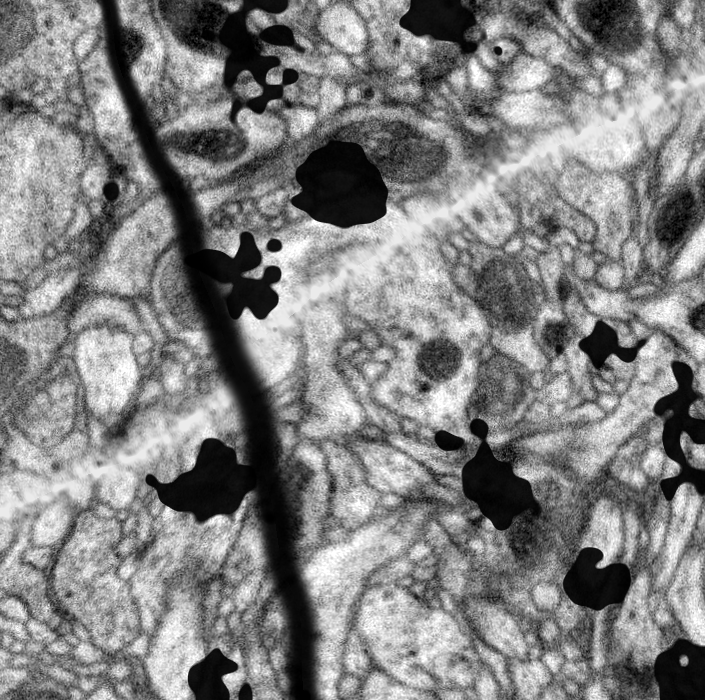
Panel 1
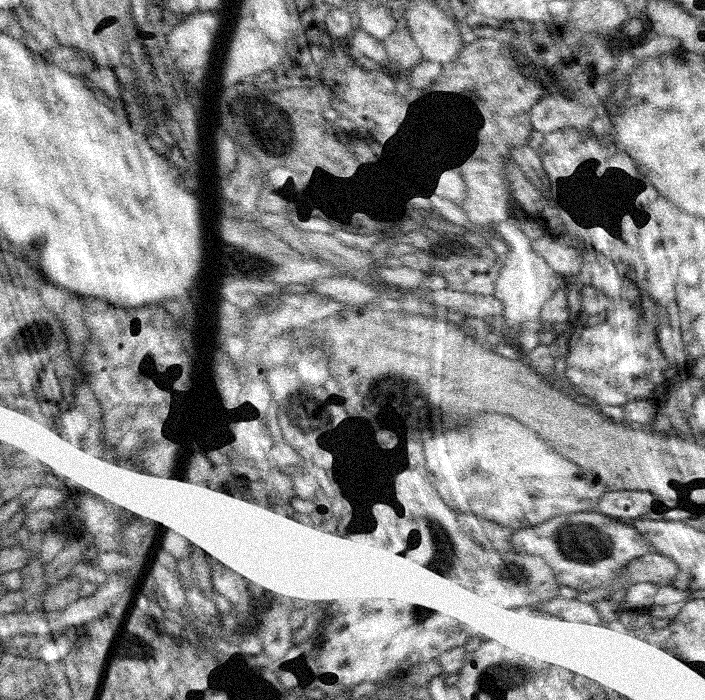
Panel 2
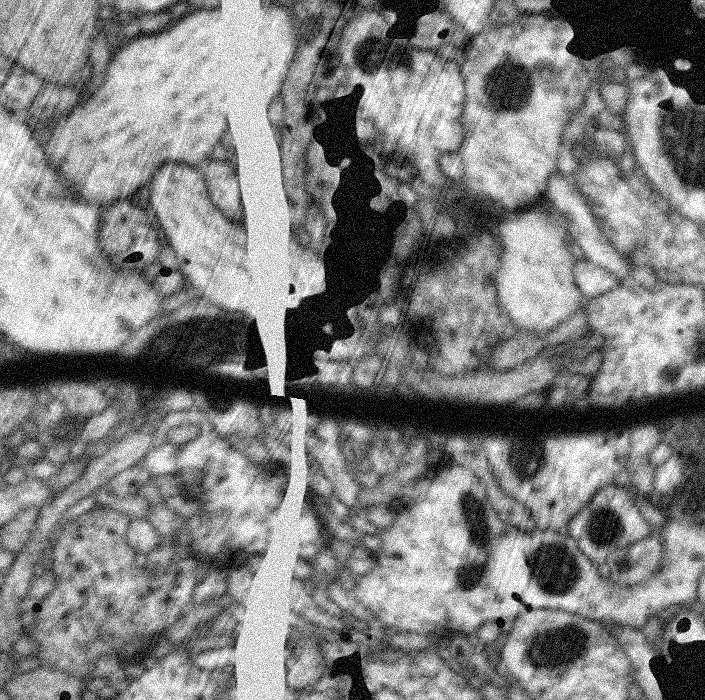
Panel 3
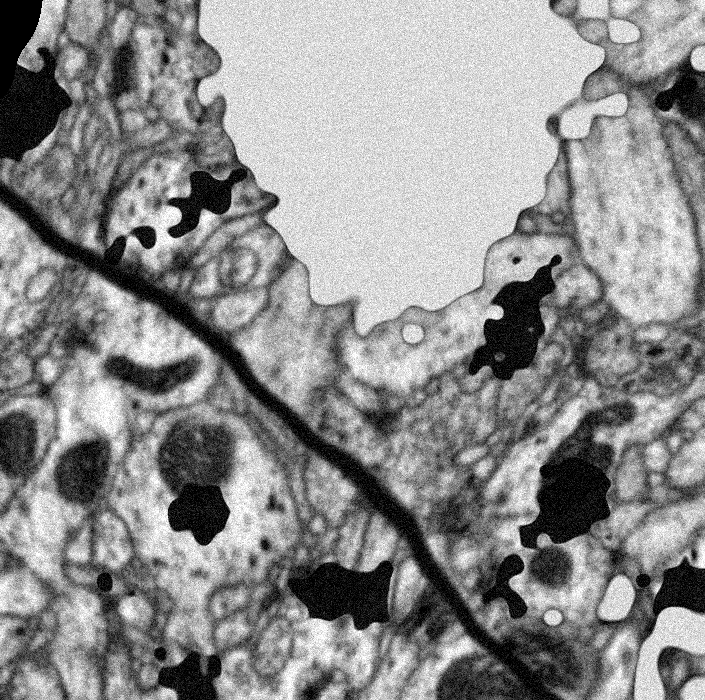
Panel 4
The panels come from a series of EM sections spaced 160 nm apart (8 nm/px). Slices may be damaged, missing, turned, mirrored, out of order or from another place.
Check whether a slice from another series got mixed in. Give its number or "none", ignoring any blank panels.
1

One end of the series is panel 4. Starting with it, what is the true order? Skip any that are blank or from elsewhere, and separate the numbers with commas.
4, 3, 2

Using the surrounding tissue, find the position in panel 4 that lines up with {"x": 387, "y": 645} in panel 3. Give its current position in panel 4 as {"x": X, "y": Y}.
{"x": 56, "y": 276}

